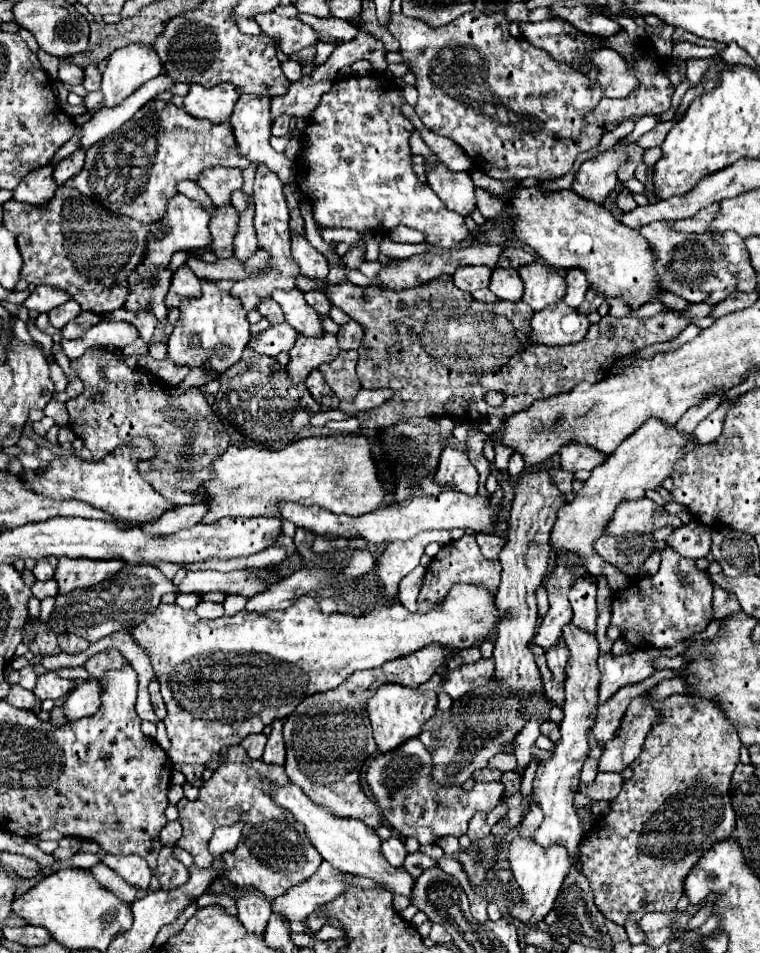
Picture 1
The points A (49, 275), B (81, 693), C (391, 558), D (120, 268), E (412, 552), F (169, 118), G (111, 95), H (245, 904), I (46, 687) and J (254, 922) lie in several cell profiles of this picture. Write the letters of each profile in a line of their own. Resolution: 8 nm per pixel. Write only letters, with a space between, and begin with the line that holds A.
A D
B
C E
F
G
H J
I

